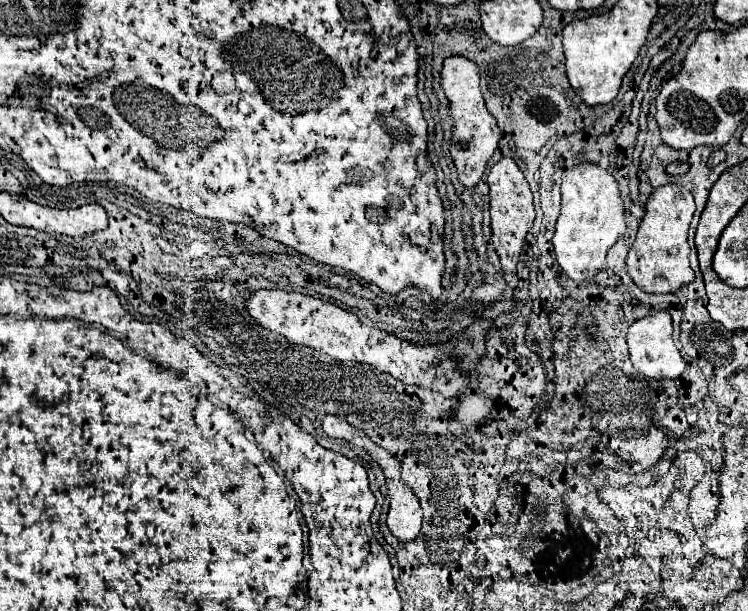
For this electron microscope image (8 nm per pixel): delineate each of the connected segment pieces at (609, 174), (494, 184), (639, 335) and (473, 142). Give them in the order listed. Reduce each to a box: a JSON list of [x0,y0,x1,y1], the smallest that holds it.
[[553,163,625,281],[487,157,535,303],[627,311,685,379],[441,55,501,187]]

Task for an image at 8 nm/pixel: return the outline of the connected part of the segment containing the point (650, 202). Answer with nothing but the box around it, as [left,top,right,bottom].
[625,183,695,293]

